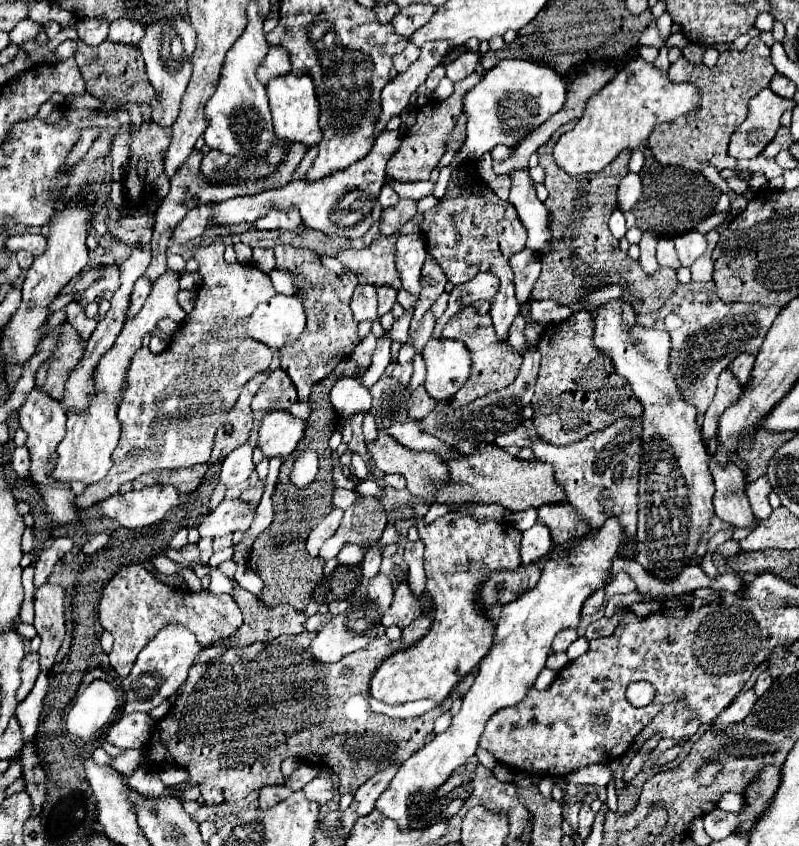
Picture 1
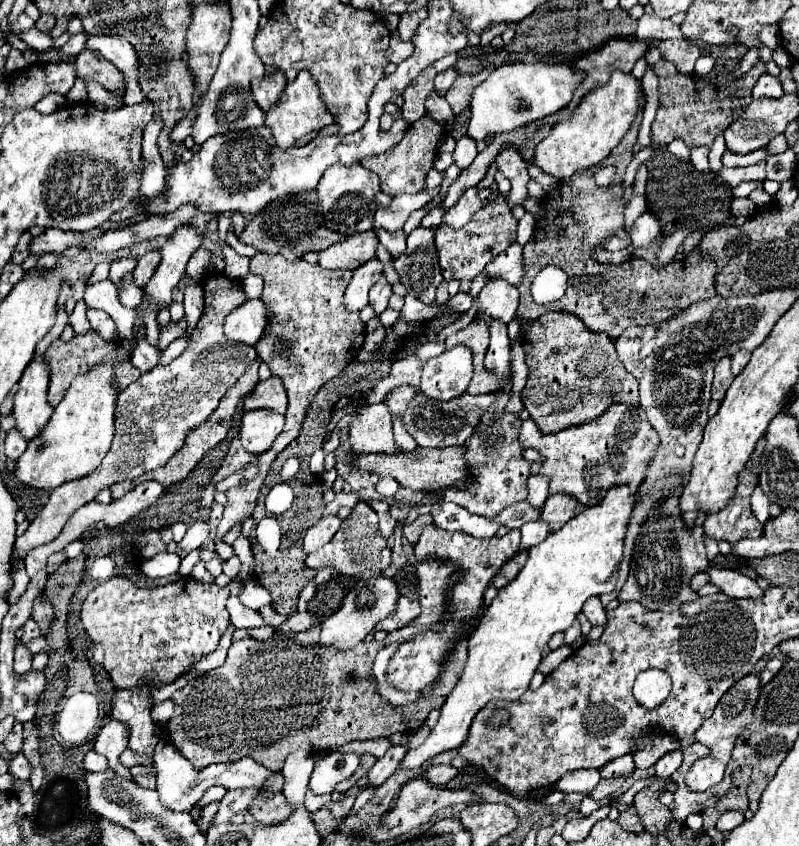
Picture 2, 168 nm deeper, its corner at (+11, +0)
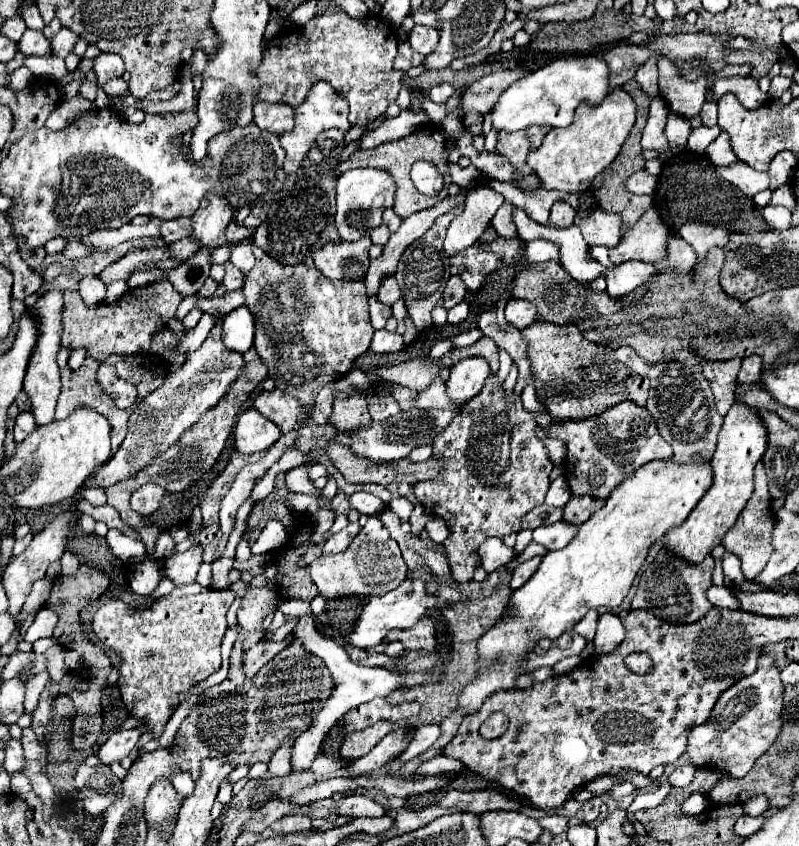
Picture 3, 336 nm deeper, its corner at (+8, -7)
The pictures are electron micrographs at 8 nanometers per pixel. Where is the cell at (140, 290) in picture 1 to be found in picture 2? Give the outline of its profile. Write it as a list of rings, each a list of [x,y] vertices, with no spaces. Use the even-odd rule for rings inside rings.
[[[151,251],[139,259],[133,271],[133,285],[145,287],[145,283],[149,281],[149,275],[153,275],[153,267],[157,267],[157,251]]]

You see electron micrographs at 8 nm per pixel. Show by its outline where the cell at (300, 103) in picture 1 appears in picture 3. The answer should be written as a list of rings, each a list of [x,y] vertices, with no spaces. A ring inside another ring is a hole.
[[[318,82],[312,90],[310,96],[306,98],[304,104],[296,108],[296,126],[292,132],[280,136],[280,144],[286,150],[286,160],[284,160],[284,172],[286,174],[296,174],[298,168],[302,168],[304,158],[308,156],[310,148],[316,144],[316,138],[320,132],[330,130],[330,128],[340,128],[340,130],[350,130],[348,122],[348,102],[326,82]]]

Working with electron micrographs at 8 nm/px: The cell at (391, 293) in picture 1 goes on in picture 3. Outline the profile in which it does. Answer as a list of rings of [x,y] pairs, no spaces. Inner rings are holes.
[[[386,276],[382,280],[382,284],[380,284],[378,300],[384,302],[384,304],[394,304],[398,298],[400,298],[400,288],[396,284],[396,278],[394,276]]]

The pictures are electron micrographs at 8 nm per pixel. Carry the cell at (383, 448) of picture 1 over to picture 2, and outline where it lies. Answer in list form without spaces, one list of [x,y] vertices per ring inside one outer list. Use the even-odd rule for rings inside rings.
[[[375,403],[375,405],[367,405],[365,409],[361,409],[357,419],[349,427],[349,443],[357,455],[401,453],[401,449],[393,443],[389,407],[385,403]]]

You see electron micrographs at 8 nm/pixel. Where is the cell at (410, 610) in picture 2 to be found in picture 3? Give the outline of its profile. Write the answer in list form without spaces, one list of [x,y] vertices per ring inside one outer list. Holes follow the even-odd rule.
[[[424,618],[424,622],[418,622],[412,630],[392,630],[388,632],[388,640],[402,642],[406,650],[414,652],[432,652],[436,646],[436,628],[430,618]]]

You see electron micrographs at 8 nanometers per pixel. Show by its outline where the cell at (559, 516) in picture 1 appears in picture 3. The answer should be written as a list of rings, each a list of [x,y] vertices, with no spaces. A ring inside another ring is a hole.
[[[572,496],[564,506],[564,520],[574,526],[580,526],[602,506],[604,506],[604,500],[598,500],[592,496]]]

